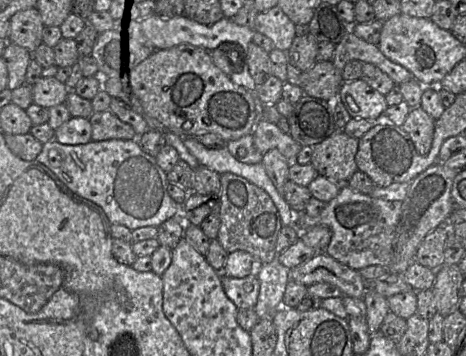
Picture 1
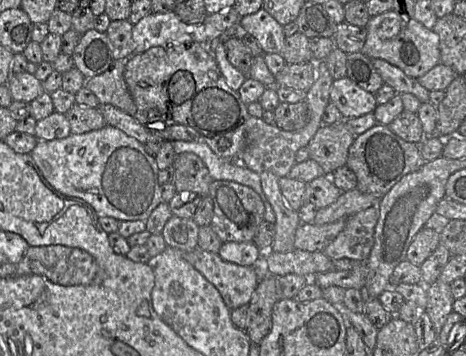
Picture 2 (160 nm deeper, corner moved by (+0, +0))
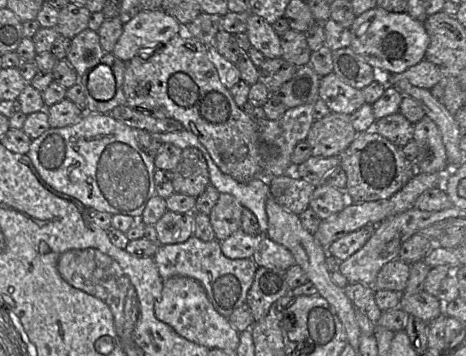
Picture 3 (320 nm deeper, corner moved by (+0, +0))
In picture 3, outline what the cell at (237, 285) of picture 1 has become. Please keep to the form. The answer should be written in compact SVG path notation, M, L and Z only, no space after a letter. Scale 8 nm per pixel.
M194 235L183 243L159 245L153 258L163 280L171 277L188 277L198 281L215 310L227 319L234 310L246 302L258 267L252 258L227 258L222 253L220 241L217 239L203 241Z

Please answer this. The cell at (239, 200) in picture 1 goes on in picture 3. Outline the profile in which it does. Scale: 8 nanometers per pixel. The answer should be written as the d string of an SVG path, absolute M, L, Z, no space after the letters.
M220 193L216 204L208 215L218 241L221 242L233 233L241 231L242 210L243 206L234 196Z

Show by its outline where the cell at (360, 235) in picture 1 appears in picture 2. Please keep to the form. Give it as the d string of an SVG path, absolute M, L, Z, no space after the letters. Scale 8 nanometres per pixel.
M377 206L357 212L345 219L343 230L323 253L331 260L343 258L365 262L374 244L374 229L379 217Z

